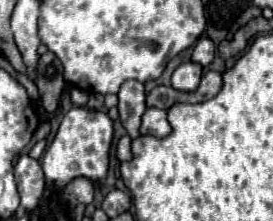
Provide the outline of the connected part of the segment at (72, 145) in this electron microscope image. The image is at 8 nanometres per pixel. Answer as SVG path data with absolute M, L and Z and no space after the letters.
M72 107L52 141L52 145L44 151L40 163L46 175L46 195L62 191L72 179L86 177L90 181L100 181L108 173L110 163L110 145L114 137L114 121L104 111L94 111L88 107Z

